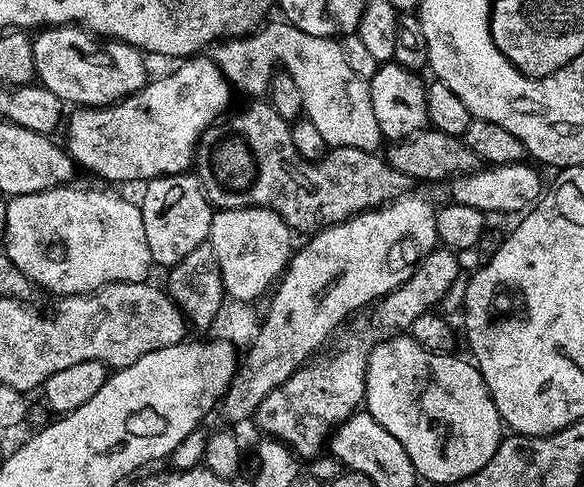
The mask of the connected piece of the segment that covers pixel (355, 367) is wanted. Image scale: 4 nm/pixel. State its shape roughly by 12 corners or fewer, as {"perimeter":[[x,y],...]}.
{"perimeter":[[433,249],[351,322],[333,353],[262,399],[254,422],[297,458],[321,456],[365,404],[368,354],[411,330],[462,277]]}

